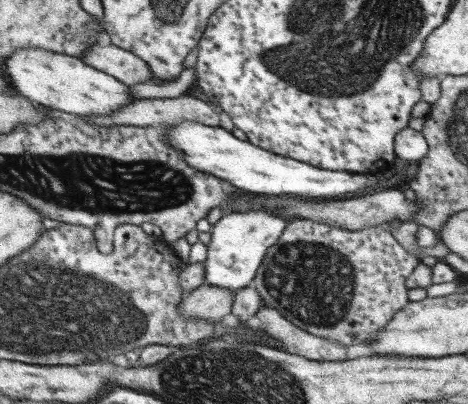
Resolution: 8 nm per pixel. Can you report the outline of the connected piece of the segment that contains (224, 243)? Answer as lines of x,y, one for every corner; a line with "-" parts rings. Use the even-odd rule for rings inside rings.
263,207
249,209
247,212
225,212
211,228
211,241
207,245
207,259
204,261
205,284
228,288
230,291
251,284
268,248
273,246
285,231
289,222
285,219
283,215
274,215

